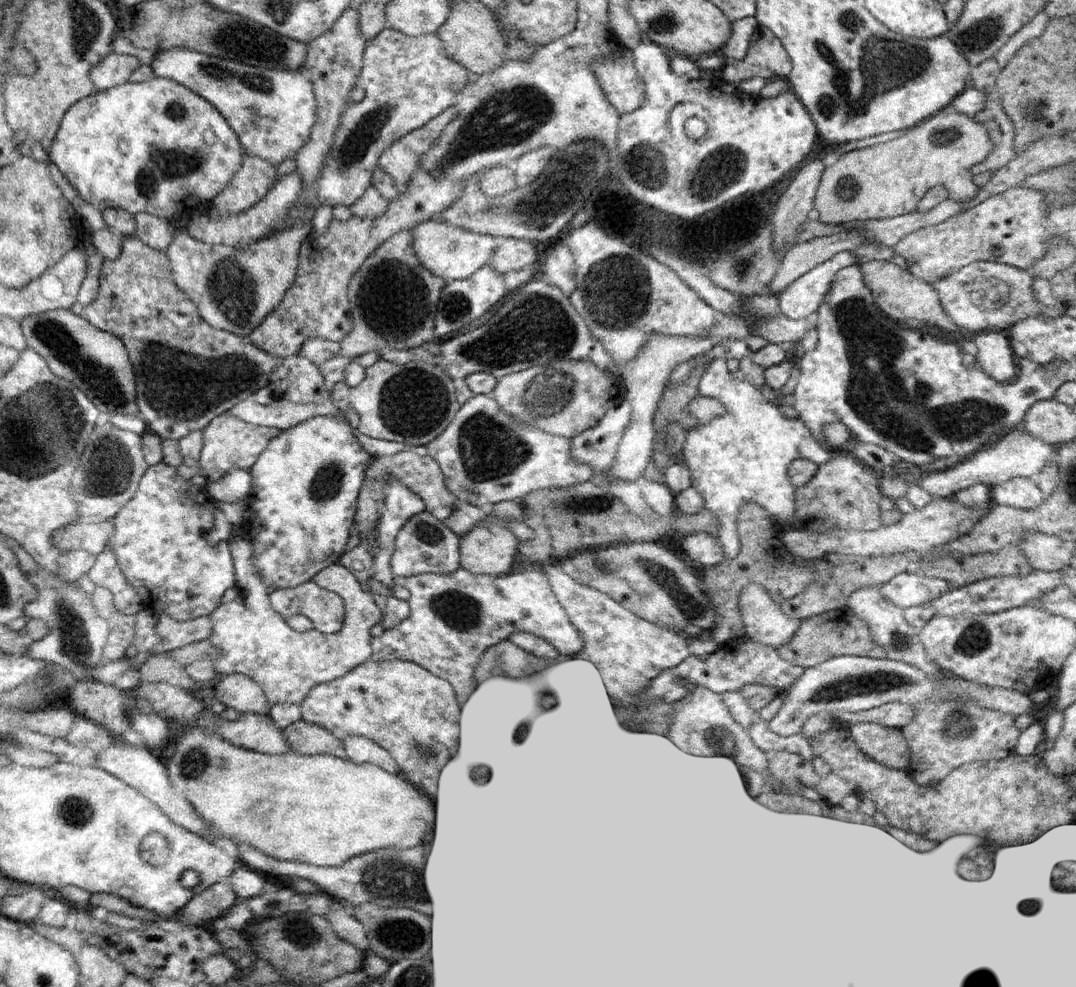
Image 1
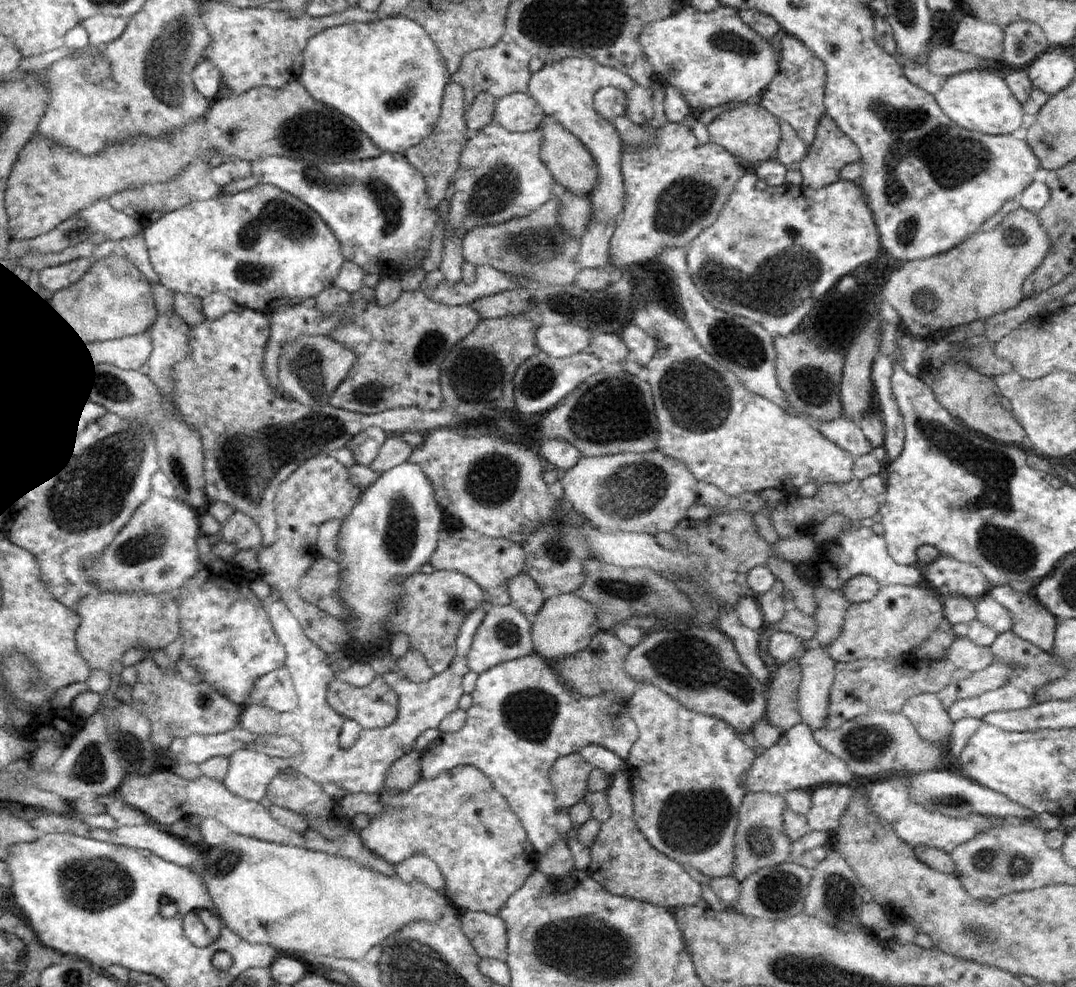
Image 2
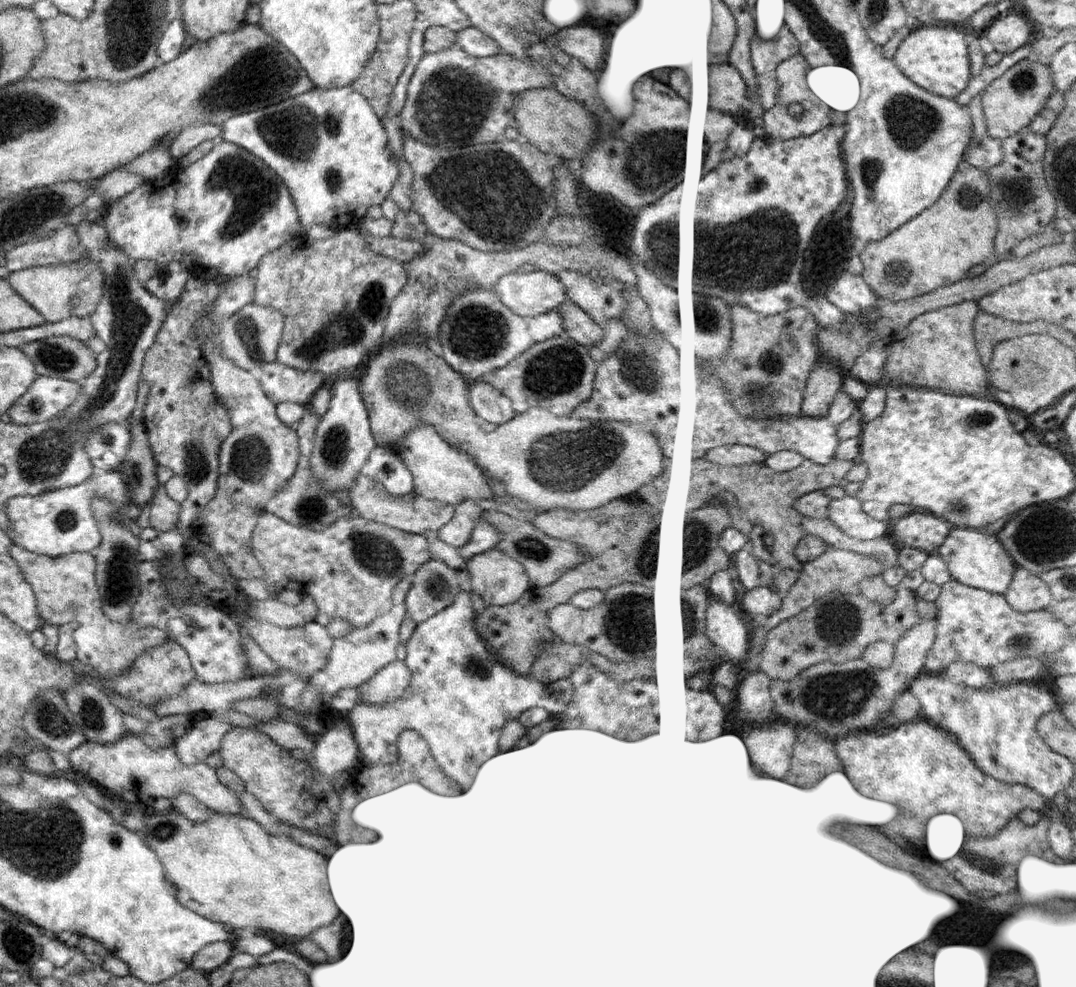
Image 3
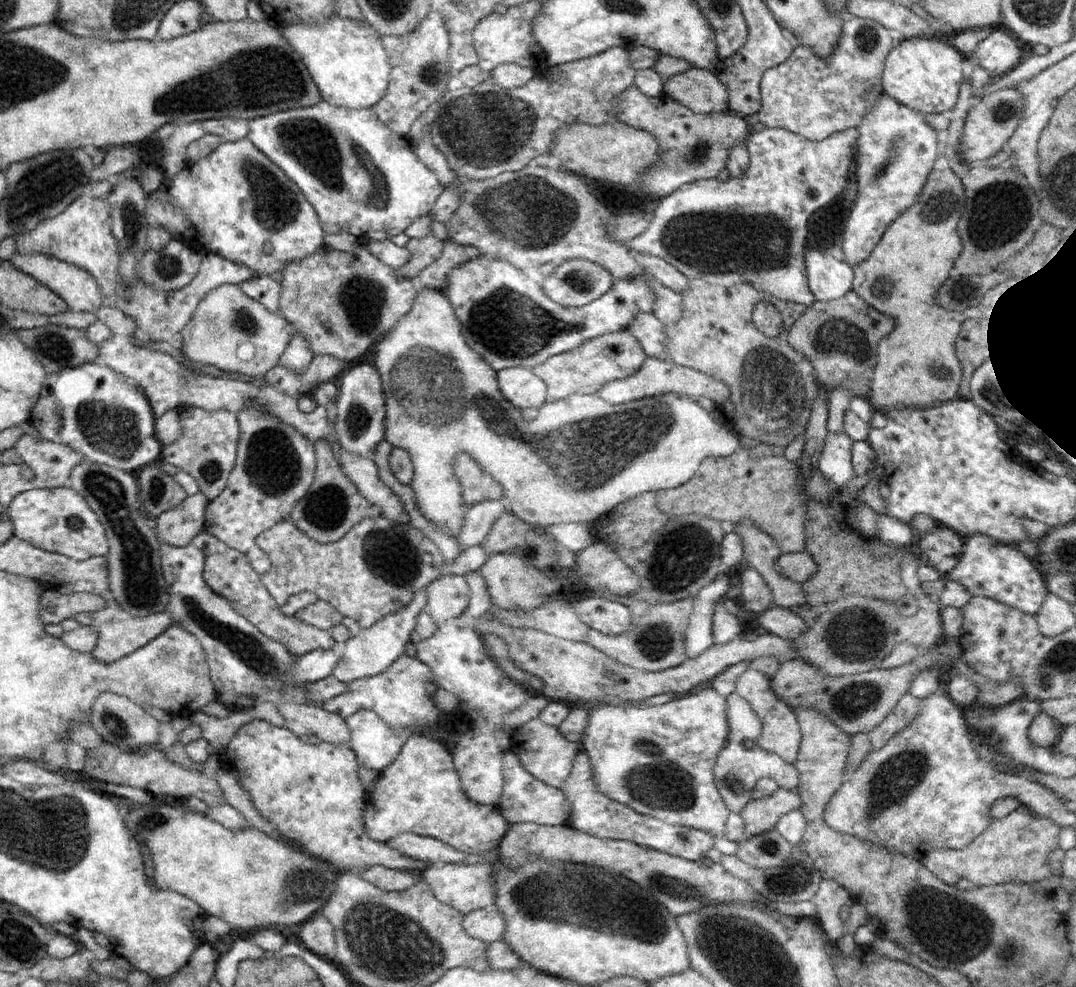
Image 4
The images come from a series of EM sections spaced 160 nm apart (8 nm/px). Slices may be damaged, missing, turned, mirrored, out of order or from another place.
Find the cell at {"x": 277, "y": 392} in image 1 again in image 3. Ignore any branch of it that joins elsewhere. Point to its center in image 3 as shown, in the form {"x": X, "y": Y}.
{"x": 280, "y": 384}

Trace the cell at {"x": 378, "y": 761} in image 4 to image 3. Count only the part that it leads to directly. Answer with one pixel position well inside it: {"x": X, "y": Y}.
{"x": 461, "y": 693}

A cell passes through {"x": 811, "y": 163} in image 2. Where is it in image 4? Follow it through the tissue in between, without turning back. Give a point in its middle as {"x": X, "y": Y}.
{"x": 809, "y": 96}

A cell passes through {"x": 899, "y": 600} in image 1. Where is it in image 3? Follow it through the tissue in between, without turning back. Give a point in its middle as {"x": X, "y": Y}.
{"x": 973, "y": 625}

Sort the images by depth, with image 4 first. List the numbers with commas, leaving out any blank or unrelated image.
4, 3, 2, 1

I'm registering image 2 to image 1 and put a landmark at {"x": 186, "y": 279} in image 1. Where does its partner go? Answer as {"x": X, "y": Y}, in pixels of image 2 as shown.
{"x": 262, "y": 351}

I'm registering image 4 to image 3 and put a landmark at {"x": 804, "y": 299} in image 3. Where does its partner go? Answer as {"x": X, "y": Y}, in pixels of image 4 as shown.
{"x": 800, "y": 292}

